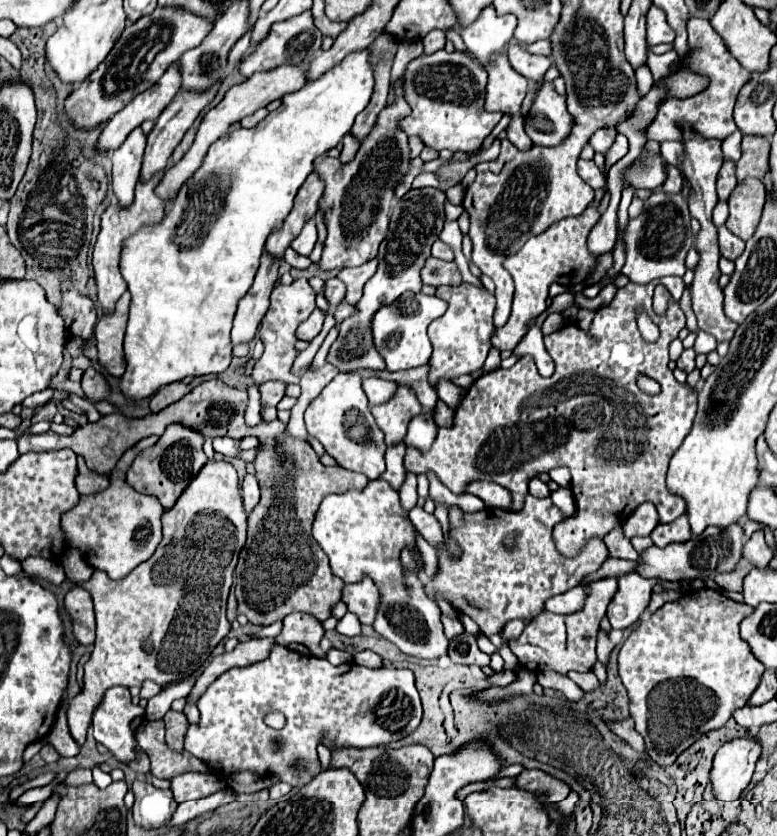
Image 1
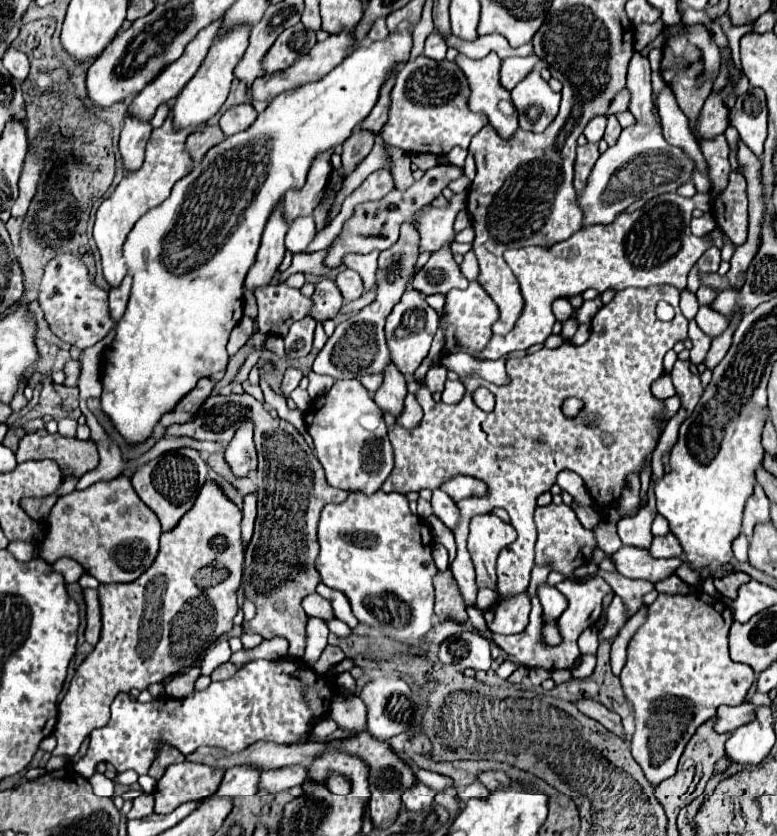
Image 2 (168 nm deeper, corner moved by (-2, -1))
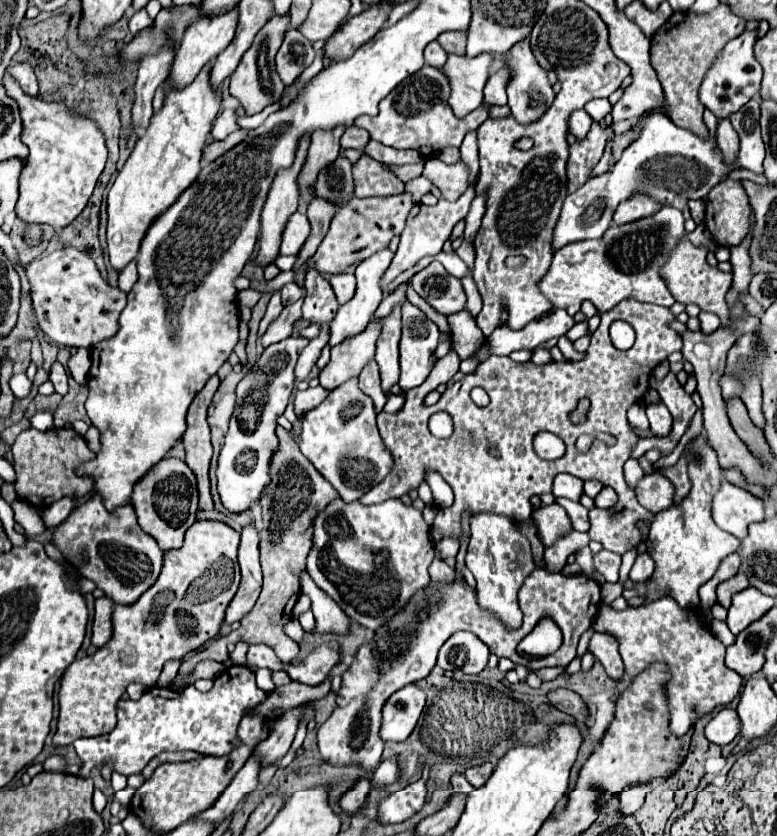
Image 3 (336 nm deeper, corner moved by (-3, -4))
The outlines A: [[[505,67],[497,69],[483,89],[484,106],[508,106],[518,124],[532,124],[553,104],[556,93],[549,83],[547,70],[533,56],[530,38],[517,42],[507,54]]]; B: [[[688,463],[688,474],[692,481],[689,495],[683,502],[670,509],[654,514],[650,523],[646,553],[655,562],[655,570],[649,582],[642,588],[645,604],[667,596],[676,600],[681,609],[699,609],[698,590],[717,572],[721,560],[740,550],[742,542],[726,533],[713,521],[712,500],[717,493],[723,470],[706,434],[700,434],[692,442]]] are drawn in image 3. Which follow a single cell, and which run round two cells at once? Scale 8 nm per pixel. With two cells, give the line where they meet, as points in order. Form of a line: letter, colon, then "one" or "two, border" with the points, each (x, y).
A: two, border (505, 67), (509, 70), (508, 82), (505, 87), (507, 105)
B: one

